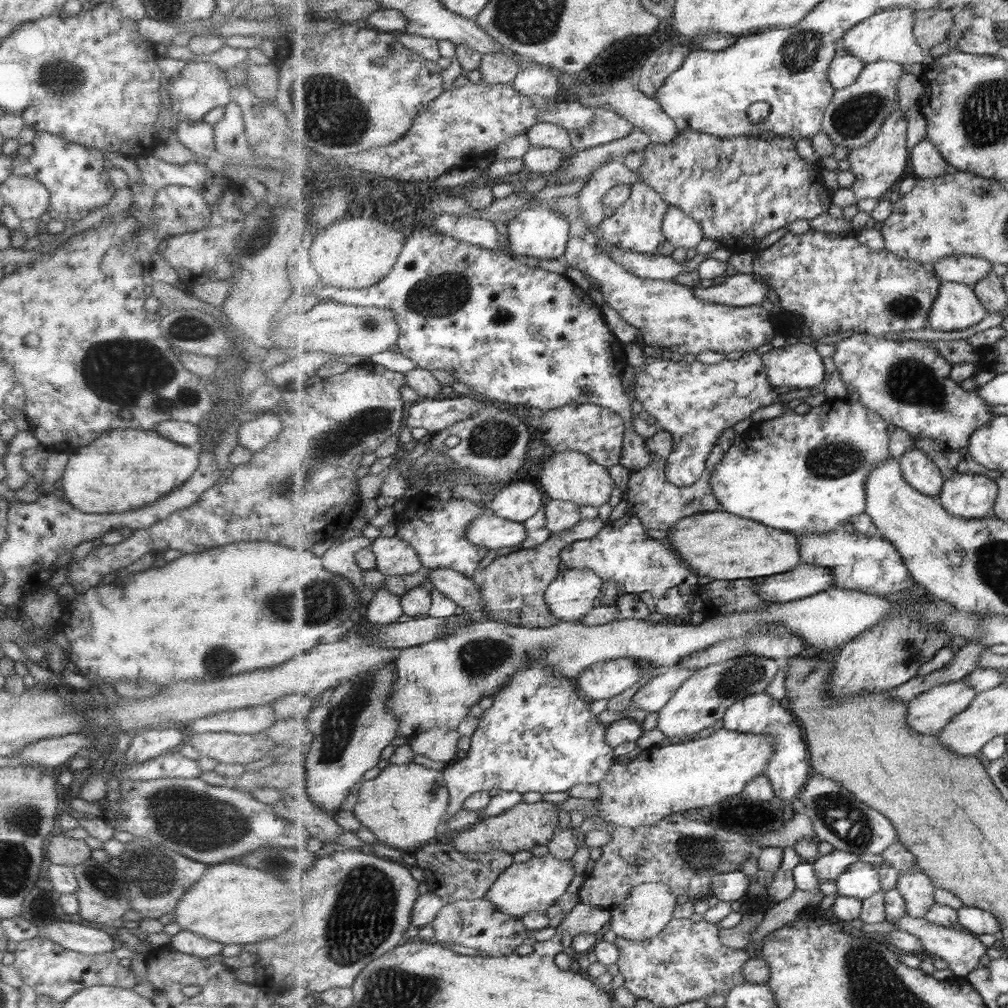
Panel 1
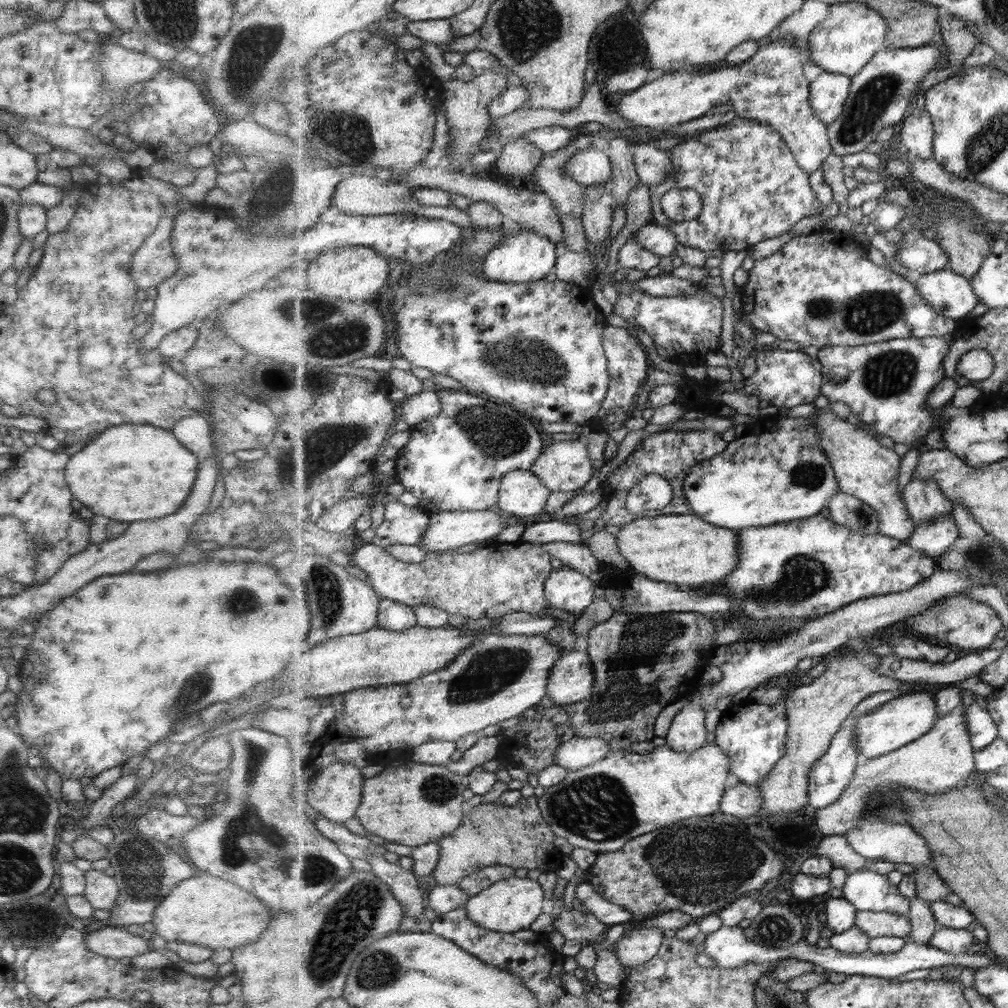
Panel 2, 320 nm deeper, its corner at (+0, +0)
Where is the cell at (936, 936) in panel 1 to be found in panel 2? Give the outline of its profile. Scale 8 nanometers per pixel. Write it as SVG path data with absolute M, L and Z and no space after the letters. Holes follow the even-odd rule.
M859 911L856 914L856 926L871 938L878 936L907 938L912 933L912 924L908 916L890 912Z

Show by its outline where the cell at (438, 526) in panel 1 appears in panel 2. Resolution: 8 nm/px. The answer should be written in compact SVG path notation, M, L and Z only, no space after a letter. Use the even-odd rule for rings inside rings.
M398 498L386 502L384 520L375 529L373 542L385 548L394 544L421 545L430 525L430 516L429 511L405 505Z

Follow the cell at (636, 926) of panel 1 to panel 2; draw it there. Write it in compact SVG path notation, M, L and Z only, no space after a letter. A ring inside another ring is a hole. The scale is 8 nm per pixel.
M642 923L630 934L619 938L614 948L625 968L637 968L655 958L664 944L663 930Z

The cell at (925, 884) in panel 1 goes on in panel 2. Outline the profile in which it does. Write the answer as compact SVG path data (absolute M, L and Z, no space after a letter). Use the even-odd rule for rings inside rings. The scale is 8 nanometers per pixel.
M917 896L912 898L908 914L912 924L910 937L917 944L929 945L939 927L930 907L932 904L933 902L928 902L928 900L923 900Z

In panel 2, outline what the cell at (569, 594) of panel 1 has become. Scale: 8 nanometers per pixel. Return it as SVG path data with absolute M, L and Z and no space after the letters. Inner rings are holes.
M565 566L550 574L545 589L546 599L551 606L574 616L580 616L596 599L594 580Z

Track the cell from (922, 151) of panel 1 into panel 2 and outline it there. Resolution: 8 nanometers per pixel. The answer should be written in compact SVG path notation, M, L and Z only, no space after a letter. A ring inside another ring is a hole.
M925 107L923 110L913 110L911 116L906 116L902 120L900 142L909 154L924 159L935 159L934 138L934 122Z

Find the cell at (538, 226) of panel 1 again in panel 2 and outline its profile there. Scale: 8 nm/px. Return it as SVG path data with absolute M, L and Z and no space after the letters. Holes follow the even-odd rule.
M529 229L520 230L516 234L509 234L499 242L499 247L491 251L480 263L480 270L487 278L495 282L513 282L523 284L544 279L547 274L553 272L560 254L559 247L549 238Z

